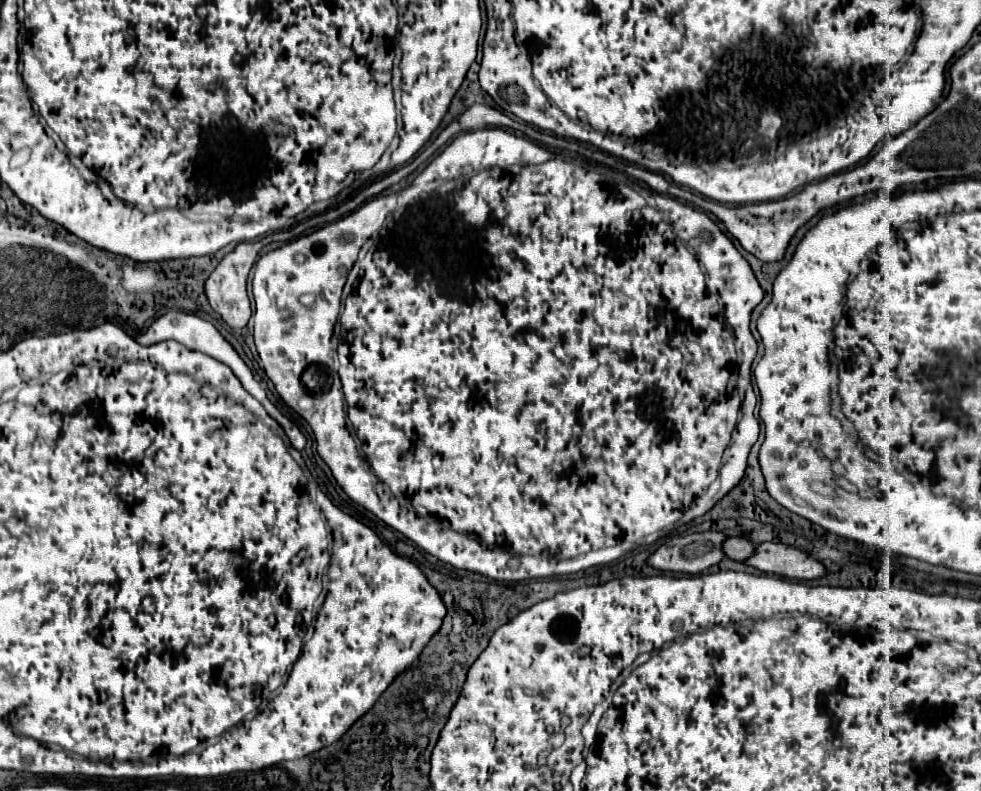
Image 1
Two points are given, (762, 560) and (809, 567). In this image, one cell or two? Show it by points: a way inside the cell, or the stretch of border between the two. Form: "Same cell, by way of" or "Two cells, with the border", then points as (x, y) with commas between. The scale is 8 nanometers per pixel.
Same cell, by way of (785, 567)

